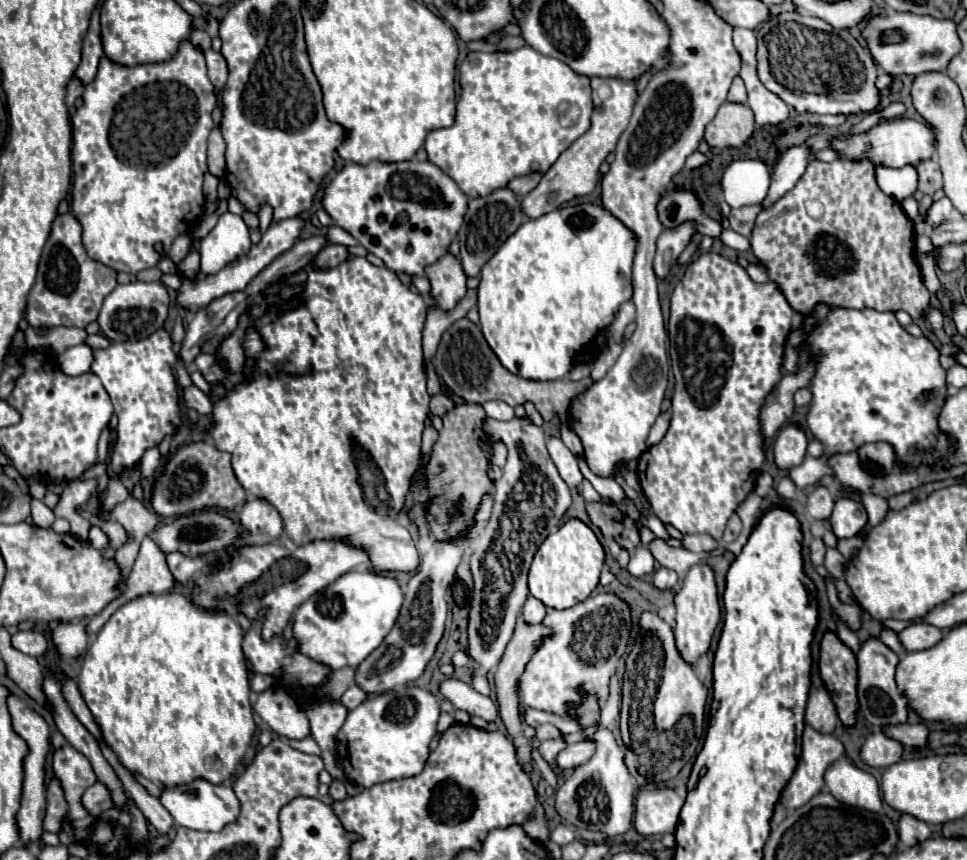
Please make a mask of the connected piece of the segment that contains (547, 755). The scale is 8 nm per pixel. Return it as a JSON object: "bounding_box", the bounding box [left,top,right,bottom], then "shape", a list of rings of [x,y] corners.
{"bounding_box":[539,741,565,775],"shape":[[[543,741],[541,745],[539,745],[539,753],[543,755],[543,759],[553,767],[553,771],[559,775],[561,771],[557,771],[555,769],[555,755],[561,751],[565,747],[565,743],[563,741]]]}

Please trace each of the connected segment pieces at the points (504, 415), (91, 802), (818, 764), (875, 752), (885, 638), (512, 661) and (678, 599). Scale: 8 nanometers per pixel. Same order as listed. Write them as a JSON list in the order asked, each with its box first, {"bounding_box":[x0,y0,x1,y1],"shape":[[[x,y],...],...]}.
[{"bounding_box":[483,399,515,421],"shape":[[[497,399],[487,401],[487,403],[483,403],[483,409],[485,409],[487,417],[491,417],[491,419],[509,421],[509,419],[513,419],[513,417],[515,417],[513,407],[509,407],[505,401],[497,401]]]},{"bounding_box":[83,783,115,817],"shape":[[[95,783],[83,793],[83,805],[95,817],[107,809],[115,809],[113,799],[109,799],[109,787],[105,787],[103,783]]]},{"bounding_box":[779,725,843,809],"shape":[[[805,725],[803,751],[797,769],[785,785],[779,803],[785,809],[803,807],[815,793],[823,789],[825,769],[843,755],[843,745],[835,735],[823,735],[813,727]]]},{"bounding_box":[861,731,903,767],"shape":[[[881,731],[871,733],[861,747],[861,759],[871,767],[889,767],[893,763],[899,763],[901,757],[903,745],[895,739],[889,739]]]},{"bounding_box":[881,629,907,655],"shape":[[[883,629],[883,633],[881,633],[881,641],[883,641],[891,651],[895,651],[897,655],[905,655],[905,653],[907,653],[907,651],[901,647],[899,637],[897,637],[891,629]]]},{"bounding_box":[495,619,553,773],"shape":[[[519,619],[517,621],[517,627],[515,627],[515,633],[513,633],[513,637],[511,637],[511,641],[509,641],[509,645],[505,649],[505,655],[499,661],[499,665],[497,665],[497,673],[495,673],[495,689],[497,689],[499,717],[503,719],[503,723],[507,727],[507,735],[509,735],[513,747],[517,751],[517,759],[519,759],[519,763],[521,763],[521,767],[523,767],[525,773],[531,773],[533,771],[533,765],[531,765],[533,759],[531,759],[531,743],[529,743],[529,739],[523,733],[521,687],[519,685],[521,685],[521,675],[523,675],[529,659],[533,657],[533,651],[537,651],[539,643],[545,637],[549,637],[549,635],[553,635],[553,631],[549,631],[549,627],[545,627],[545,625],[527,625],[527,623],[523,623],[523,619]]]},{"bounding_box":[675,563,721,665],"shape":[[[697,563],[687,571],[679,593],[675,595],[675,605],[677,605],[677,617],[675,617],[675,621],[677,621],[677,625],[675,625],[677,649],[687,663],[695,665],[699,655],[703,655],[709,649],[713,633],[721,619],[719,595],[717,595],[717,587],[715,587],[715,573],[713,573],[711,565]]]}]

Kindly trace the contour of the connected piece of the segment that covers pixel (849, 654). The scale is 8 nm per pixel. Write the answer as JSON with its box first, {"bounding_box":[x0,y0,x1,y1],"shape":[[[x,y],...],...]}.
{"bounding_box":[819,633,859,727],"shape":[[[825,633],[821,641],[819,671],[825,687],[833,697],[841,723],[845,727],[853,727],[857,723],[859,711],[857,657],[835,633]]]}

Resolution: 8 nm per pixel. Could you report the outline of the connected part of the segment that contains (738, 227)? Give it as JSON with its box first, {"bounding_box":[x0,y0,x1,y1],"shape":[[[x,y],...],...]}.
{"bounding_box":[729,205,763,237],"shape":[[[753,205],[753,207],[739,207],[739,209],[731,209],[731,215],[729,215],[729,223],[731,223],[731,229],[749,237],[753,227],[755,227],[755,217],[763,211],[763,205]]]}

